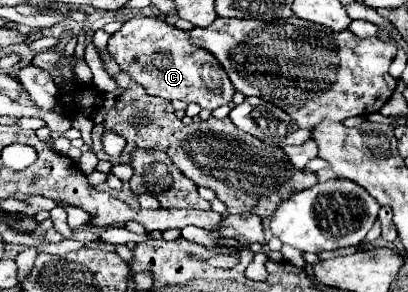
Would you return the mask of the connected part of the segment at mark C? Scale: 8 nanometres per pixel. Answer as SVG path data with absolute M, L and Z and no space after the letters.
M132 17L120 31L116 31L108 41L108 53L116 59L120 69L132 77L138 85L146 89L148 95L162 99L180 99L184 103L198 103L202 109L216 109L228 105L234 95L234 87L224 73L224 67L210 57L206 49L192 45L188 31L168 25L154 17Z

